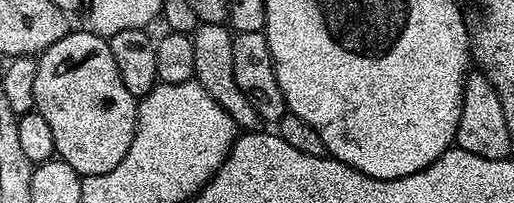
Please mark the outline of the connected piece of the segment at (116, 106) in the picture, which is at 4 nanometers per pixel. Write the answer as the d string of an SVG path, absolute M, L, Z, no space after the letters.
M69 30L54 45L45 49L36 59L36 76L34 85L34 110L46 117L50 130L54 136L56 155L70 165L81 175L101 175L110 173L122 157L130 149L130 141L134 141L136 132L136 108L138 106L137 96L122 85L122 77L118 73L118 64L114 61L114 53L110 53L108 39L95 30L88 31Z

